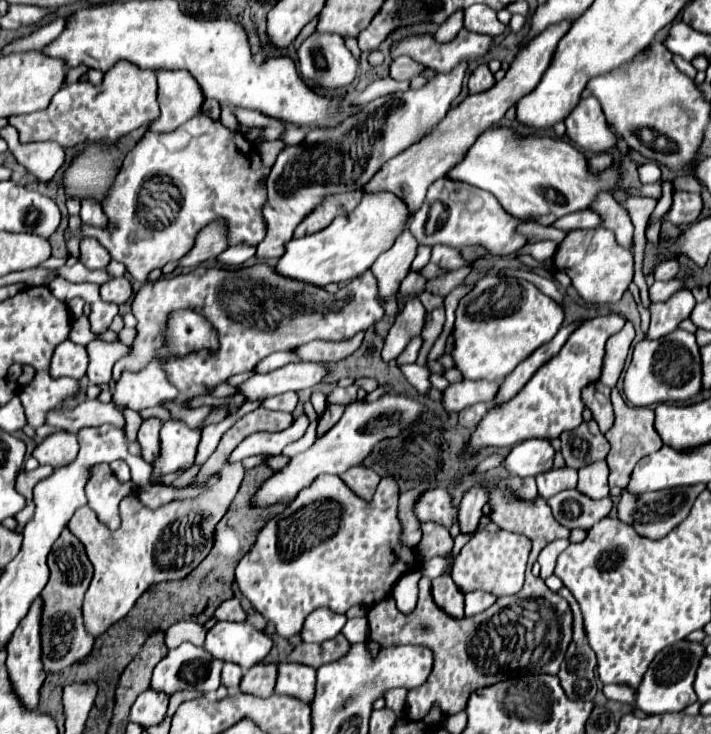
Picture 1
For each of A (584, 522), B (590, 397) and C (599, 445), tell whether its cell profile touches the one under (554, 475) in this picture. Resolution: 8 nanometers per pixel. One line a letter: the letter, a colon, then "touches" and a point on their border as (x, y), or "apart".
A: touches (560, 492)
B: apart
C: touches (571, 467)

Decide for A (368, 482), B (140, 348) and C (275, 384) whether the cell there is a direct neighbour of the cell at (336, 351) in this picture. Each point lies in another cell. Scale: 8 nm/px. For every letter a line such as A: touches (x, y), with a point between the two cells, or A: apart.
A: apart
B: touches (327, 340)
C: touches (314, 362)

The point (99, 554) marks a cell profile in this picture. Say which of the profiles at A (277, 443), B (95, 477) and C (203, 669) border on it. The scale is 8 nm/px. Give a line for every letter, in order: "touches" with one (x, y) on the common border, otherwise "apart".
A: touches (249, 434)
B: touches (117, 513)
C: apart

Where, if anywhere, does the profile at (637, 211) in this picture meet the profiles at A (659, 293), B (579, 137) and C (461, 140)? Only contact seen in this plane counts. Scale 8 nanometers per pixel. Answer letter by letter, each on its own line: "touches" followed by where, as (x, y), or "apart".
A: touches (648, 295)
B: apart
C: apart

